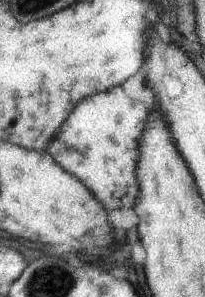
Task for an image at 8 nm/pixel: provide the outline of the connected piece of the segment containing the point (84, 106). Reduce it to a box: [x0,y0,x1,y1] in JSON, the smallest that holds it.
[46,85,152,210]

